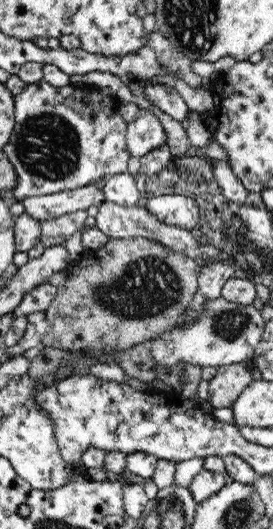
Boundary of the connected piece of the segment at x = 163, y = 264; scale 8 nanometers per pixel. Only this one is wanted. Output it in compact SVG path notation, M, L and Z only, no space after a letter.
M143 237L109 239L98 250L83 251L81 258L70 261L65 268L65 283L57 287L55 298L47 307L45 314L50 330L43 336L41 345L65 351L117 349L123 352L155 338L181 320L198 289L197 267L193 259Z

